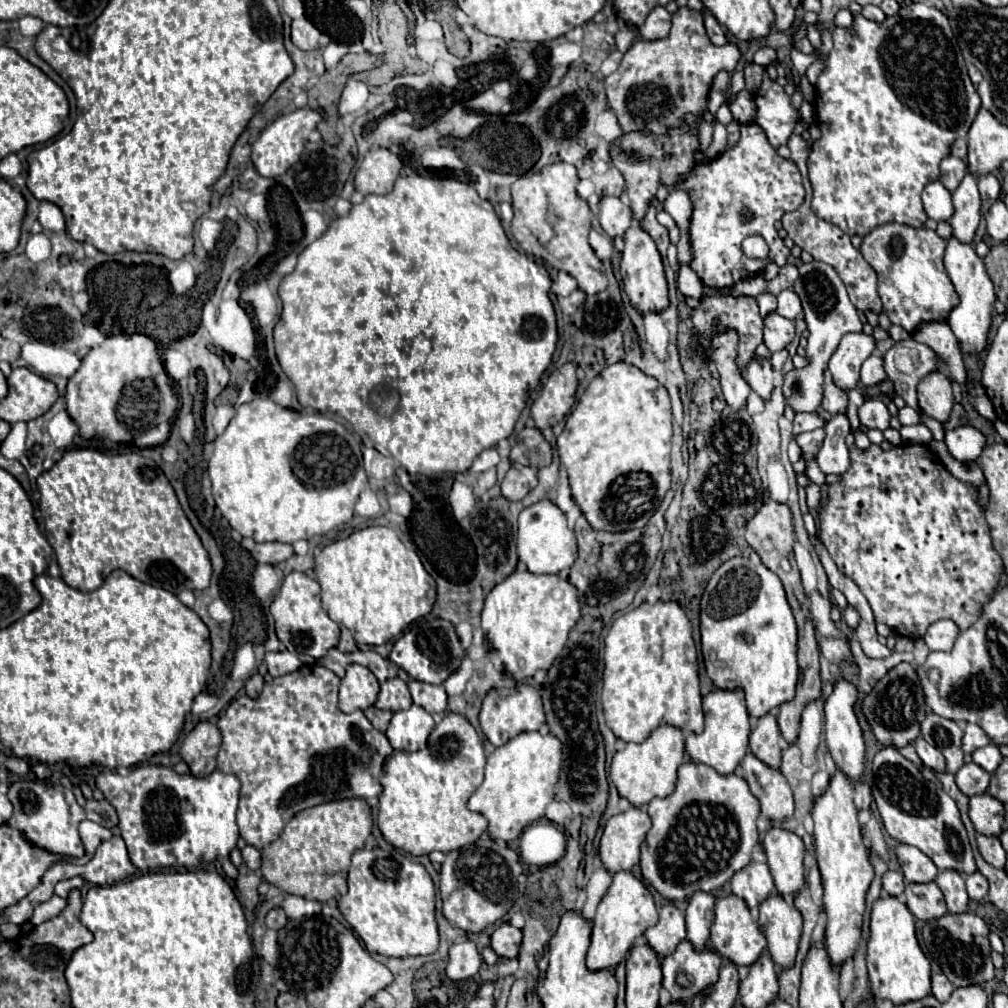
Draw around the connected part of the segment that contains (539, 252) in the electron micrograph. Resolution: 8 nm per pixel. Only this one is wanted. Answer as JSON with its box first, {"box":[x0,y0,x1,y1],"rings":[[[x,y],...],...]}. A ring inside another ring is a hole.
{"box":[512,162,606,294],"rings":[[[556,162],[538,172],[523,174],[512,184],[512,234],[516,242],[532,256],[546,260],[550,266],[568,272],[576,278],[580,290],[596,294],[606,288],[604,266],[588,244],[590,208],[576,192],[576,168],[566,162]]]}

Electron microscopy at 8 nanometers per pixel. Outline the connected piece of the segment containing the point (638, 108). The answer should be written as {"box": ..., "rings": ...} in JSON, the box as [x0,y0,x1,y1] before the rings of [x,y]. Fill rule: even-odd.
{"box":[604,6,740,134],"rings":[[[688,6],[678,8],[672,14],[672,28],[666,38],[634,42],[624,54],[618,70],[604,80],[608,106],[616,112],[622,132],[646,130],[664,134],[666,130],[678,126],[682,116],[688,112],[702,116],[702,112],[706,110],[712,78],[720,70],[732,74],[738,60],[740,52],[734,44],[714,46],[708,40],[702,12]],[[692,36],[700,36],[704,40],[704,46],[692,46]]]}

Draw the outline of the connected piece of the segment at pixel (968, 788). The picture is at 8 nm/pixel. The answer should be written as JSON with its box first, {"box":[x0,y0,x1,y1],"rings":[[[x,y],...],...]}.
{"box":[956,762,990,796],"rings":[[[968,762],[956,772],[956,784],[966,796],[984,794],[990,784],[990,774],[984,768],[980,768],[978,764]]]}

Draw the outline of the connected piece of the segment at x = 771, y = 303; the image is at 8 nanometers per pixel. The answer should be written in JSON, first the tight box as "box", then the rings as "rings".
{"box":[758,294,776,318],"rings":[[[760,294],[758,296],[758,306],[760,306],[762,318],[766,318],[768,314],[772,314],[776,310],[776,296],[774,294]]]}

